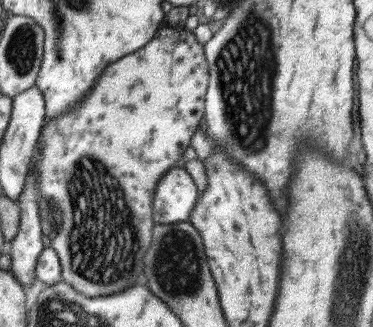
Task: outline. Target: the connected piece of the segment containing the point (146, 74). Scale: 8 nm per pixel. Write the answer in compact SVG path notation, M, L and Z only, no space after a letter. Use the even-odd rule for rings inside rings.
M164 27L156 30L154 37L142 48L133 51L131 54L125 55L123 58L112 62L101 74L96 78L94 86L87 92L87 96L72 110L68 110L66 114L54 118L54 120L46 120L46 124L42 124L40 135L36 142L36 153L38 153L37 168L35 174L38 175L38 215L40 215L40 228L42 234L48 237L48 246L56 252L58 257L61 280L66 284L70 284L76 292L84 294L84 296L108 296L114 292L120 292L128 286L134 286L140 278L142 278L142 252L148 250L150 242L152 242L152 226L155 222L152 220L152 196L154 196L154 188L156 182L168 173L168 170L177 167L178 160L182 156L182 152L188 148L190 138L198 124L200 118L204 114L205 90L208 82L208 68L203 54L203 46L198 44L193 35L193 31L183 27Z

